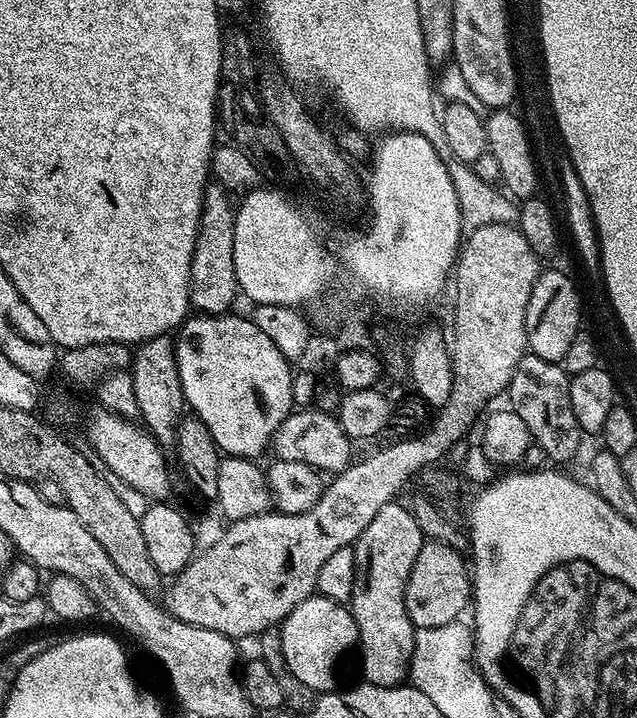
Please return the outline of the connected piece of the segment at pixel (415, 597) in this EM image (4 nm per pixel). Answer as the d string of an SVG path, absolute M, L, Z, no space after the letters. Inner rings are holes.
M440 541L425 542L422 550L418 550L418 558L414 558L414 570L410 570L410 578L404 591L412 627L446 626L446 622L459 620L469 611L471 598L470 564L462 552Z

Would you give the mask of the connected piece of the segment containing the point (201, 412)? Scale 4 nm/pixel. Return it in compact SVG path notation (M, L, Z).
M221 314L206 316L189 315L180 325L174 336L178 378L181 379L181 390L185 405L192 408L191 415L203 422L206 430L214 438L216 447L221 453L229 456L260 458L269 451L272 435L282 426L282 422L293 412L292 378L293 365L278 350L278 346L247 315L232 316Z

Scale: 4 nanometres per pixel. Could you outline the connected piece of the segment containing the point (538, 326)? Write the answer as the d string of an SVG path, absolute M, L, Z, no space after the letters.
M541 271L534 282L534 290L530 290L530 302L526 302L528 352L538 358L563 361L570 344L581 332L580 292L575 282L564 272Z

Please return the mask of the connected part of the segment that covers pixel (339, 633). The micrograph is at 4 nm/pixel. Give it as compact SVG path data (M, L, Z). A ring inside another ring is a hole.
M319 594L304 599L279 625L282 654L286 666L294 676L309 688L312 694L331 692L337 687L340 667L348 651L357 647L356 623L351 611L341 601L331 600Z

